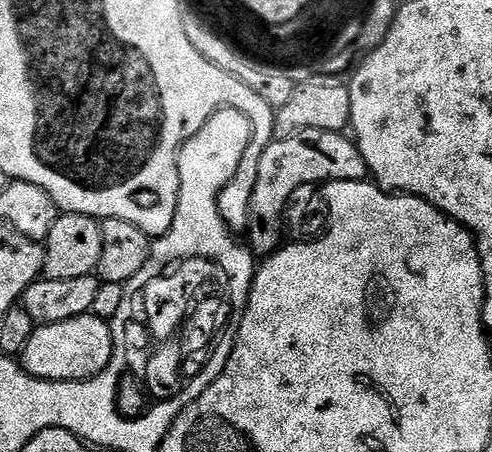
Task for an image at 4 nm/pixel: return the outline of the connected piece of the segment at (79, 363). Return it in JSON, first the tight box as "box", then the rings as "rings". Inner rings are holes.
{"box":[21,312,113,381],"rings":[[[89,312],[61,323],[36,327],[33,335],[29,335],[29,343],[25,343],[21,364],[23,370],[38,381],[88,381],[109,367],[112,355],[113,335],[110,324]]]}

